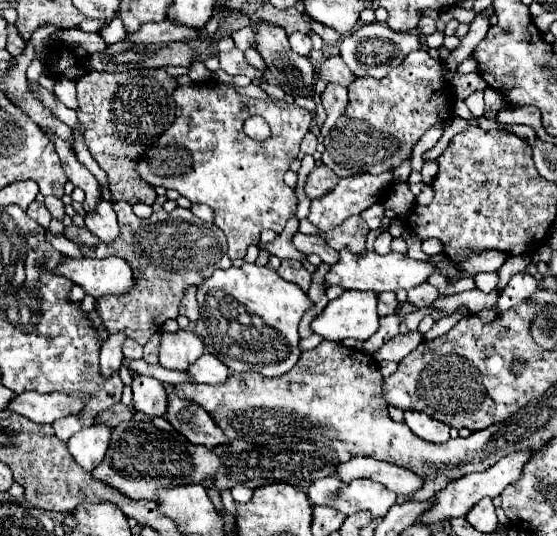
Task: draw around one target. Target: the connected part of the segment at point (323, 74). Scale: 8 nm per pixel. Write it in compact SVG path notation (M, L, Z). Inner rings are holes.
M331 56L323 62L323 66L319 68L319 78L333 84L341 84L345 88L351 86L351 82L355 82L355 76L339 56Z

